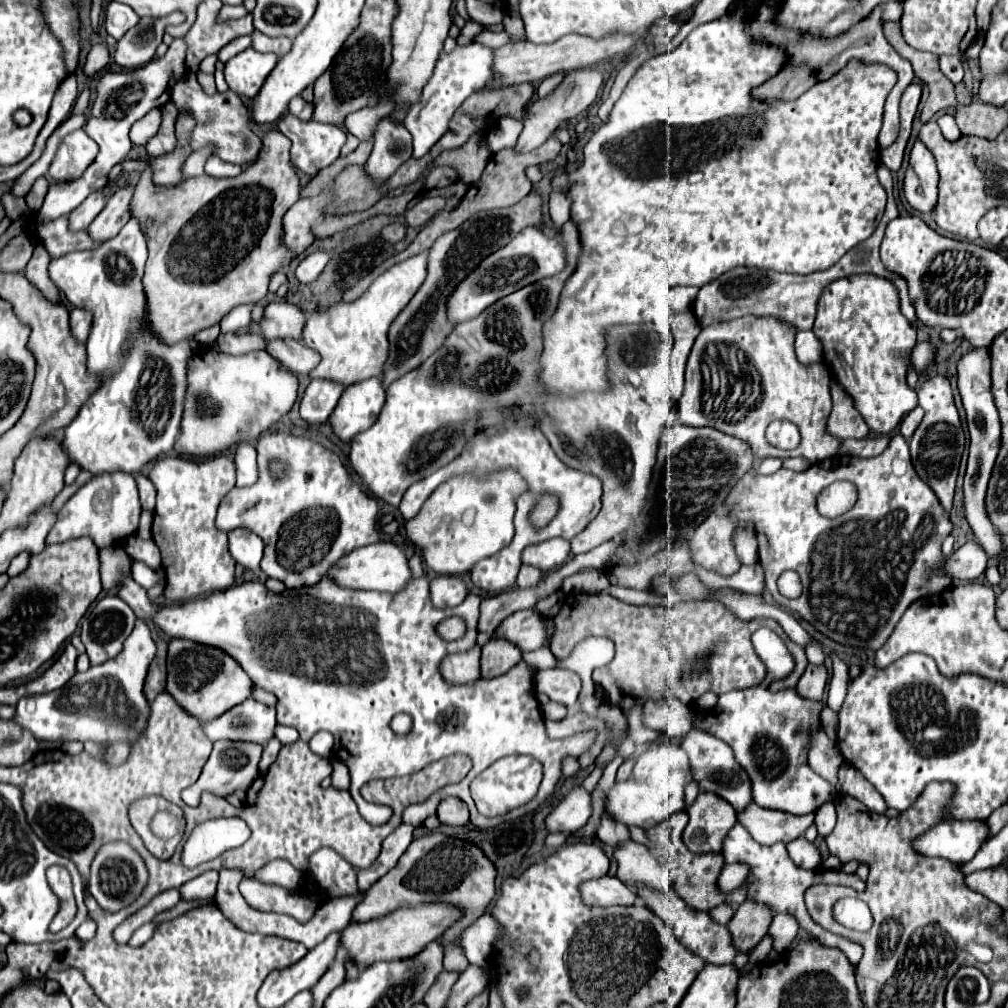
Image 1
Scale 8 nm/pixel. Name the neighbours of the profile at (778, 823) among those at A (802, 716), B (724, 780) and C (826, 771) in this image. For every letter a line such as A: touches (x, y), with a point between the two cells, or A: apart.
A: touches (780, 810)
B: touches (745, 807)
C: apart

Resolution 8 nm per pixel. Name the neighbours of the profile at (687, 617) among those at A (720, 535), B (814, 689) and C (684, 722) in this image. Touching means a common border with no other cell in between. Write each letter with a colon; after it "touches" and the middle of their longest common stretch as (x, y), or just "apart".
A: apart
B: touches (801, 675)
C: touches (669, 697)

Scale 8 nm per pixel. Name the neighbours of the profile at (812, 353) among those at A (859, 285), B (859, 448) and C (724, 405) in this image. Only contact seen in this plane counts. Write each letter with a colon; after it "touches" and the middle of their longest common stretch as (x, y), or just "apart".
A: touches (820, 343)
B: apart
C: touches (794, 347)

